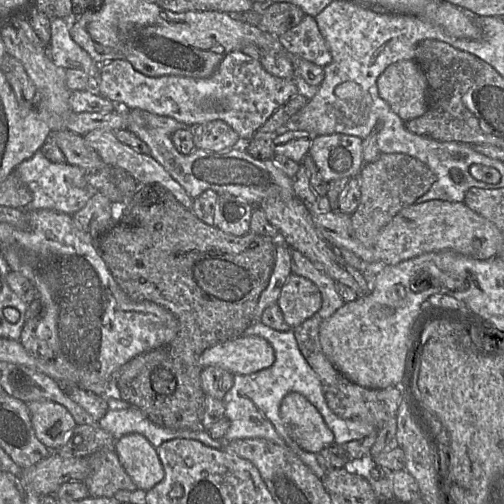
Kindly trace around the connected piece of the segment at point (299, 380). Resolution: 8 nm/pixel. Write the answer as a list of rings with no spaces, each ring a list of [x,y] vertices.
[[[255,321],[242,335],[260,336],[266,339],[274,349],[275,361],[269,368],[259,372],[234,375],[234,384],[223,398],[225,404],[224,416],[230,420],[230,427],[223,438],[225,443],[247,438],[267,439],[295,454],[316,476],[322,479],[327,468],[319,463],[315,453],[304,451],[297,445],[289,436],[281,421],[280,404],[284,396],[290,392],[298,392],[304,395],[317,408],[325,423],[333,432],[335,444],[346,444],[353,440],[359,440],[378,430],[370,423],[362,420],[340,418],[329,408],[324,397],[321,381],[302,355],[294,330],[281,332],[262,324],[260,321]]]

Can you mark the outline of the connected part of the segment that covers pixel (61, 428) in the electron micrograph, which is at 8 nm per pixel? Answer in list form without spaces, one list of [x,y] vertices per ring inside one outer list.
[[[50,400],[27,404],[37,439],[50,451],[58,450],[76,427],[72,415],[64,406]]]

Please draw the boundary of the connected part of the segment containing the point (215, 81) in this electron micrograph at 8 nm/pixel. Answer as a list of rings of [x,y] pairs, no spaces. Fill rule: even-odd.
[[[239,50],[227,54],[208,78],[150,77],[137,71],[127,60],[112,60],[100,65],[92,88],[120,108],[171,117],[188,127],[221,120],[237,132],[242,144],[247,144],[281,106],[298,94],[298,79],[273,76],[257,59]]]

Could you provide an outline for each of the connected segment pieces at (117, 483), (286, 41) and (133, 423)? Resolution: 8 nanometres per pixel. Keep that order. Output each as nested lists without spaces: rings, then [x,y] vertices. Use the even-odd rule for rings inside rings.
[[[113,448],[103,449],[87,457],[90,474],[83,482],[89,496],[113,498],[119,490],[130,492],[137,489],[136,485],[122,467]]]
[[[305,15],[301,22],[278,37],[289,53],[321,67],[332,61],[326,40],[321,34],[315,17]]]
[[[129,406],[122,410],[108,409],[97,424],[100,428],[109,432],[115,440],[127,434],[137,433],[143,435],[155,448],[163,442],[187,437],[188,433],[192,431],[157,426],[135,406]]]

